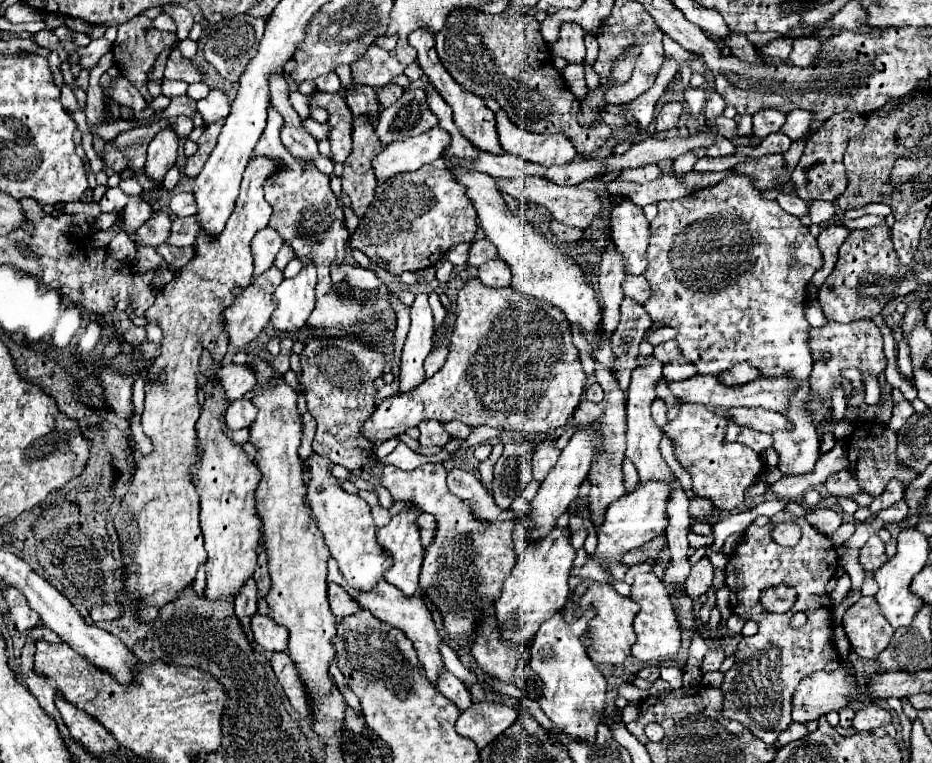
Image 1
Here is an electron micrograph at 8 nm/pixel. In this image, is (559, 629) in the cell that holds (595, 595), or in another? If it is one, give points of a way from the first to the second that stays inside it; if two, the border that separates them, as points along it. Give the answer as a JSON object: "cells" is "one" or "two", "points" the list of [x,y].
{"cells":"two","points":[[584,611],[589,610],[589,608],[595,610],[595,617],[588,625],[589,631],[586,638],[587,652],[592,661],[602,668]]}

